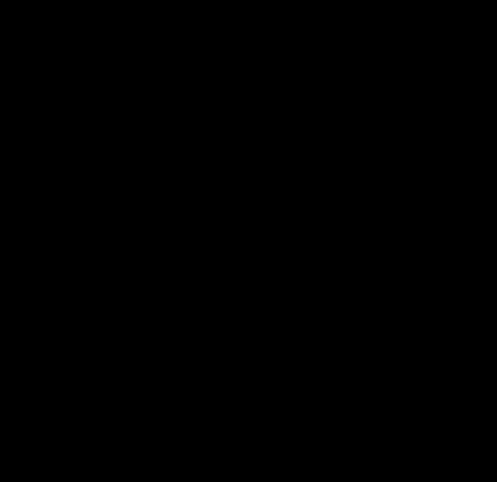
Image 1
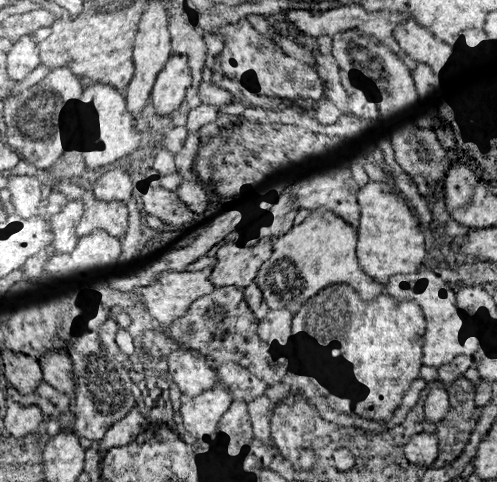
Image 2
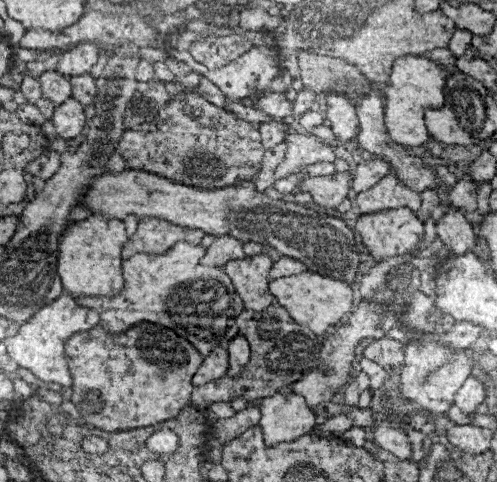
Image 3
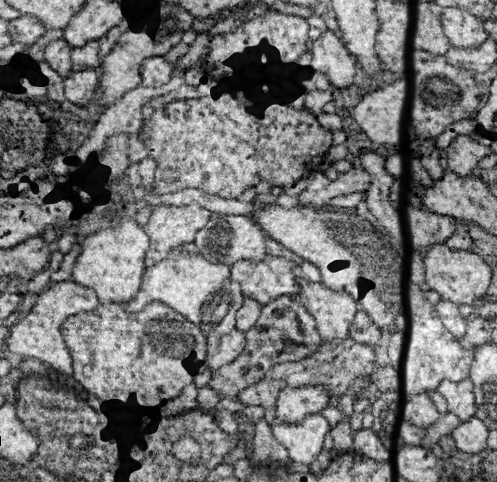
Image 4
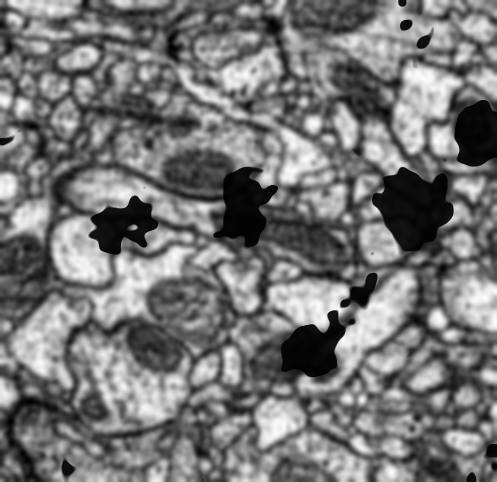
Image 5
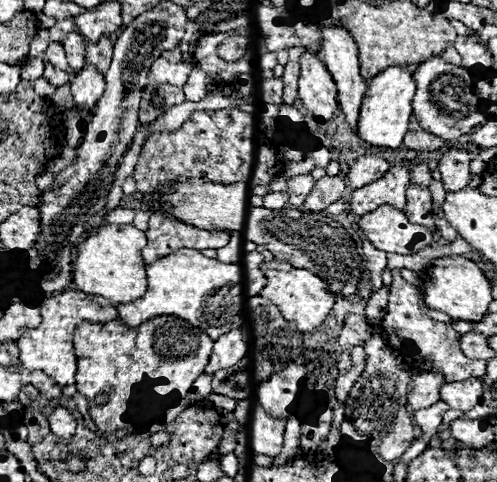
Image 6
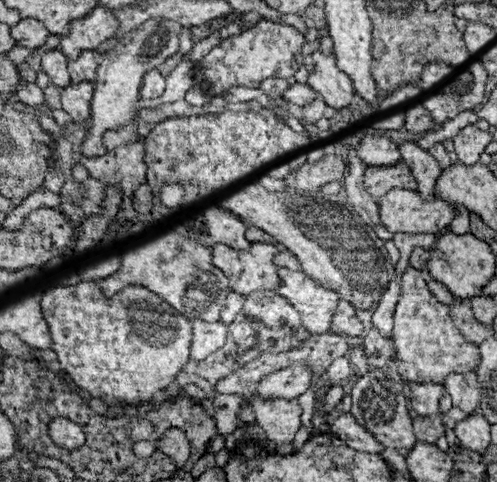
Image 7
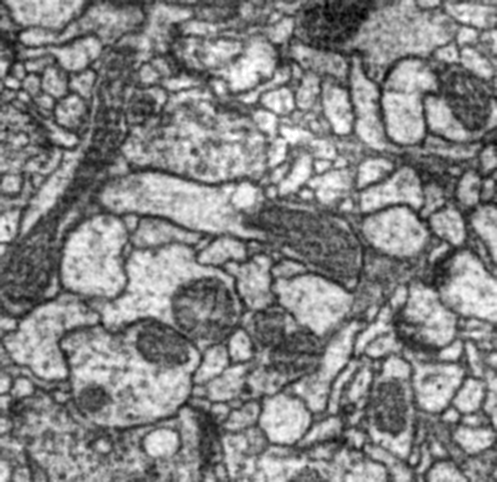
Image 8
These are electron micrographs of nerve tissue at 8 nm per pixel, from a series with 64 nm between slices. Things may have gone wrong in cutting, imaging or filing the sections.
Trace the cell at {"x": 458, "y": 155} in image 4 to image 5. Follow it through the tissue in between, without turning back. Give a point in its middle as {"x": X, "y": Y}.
{"x": 458, "y": 214}

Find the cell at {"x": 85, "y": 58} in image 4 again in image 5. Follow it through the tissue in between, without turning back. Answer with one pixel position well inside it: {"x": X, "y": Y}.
{"x": 84, "y": 91}

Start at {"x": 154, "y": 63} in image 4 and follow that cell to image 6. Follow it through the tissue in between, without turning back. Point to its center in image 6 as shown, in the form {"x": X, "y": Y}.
{"x": 163, "y": 73}

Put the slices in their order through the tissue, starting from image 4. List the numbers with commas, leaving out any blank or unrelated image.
4, 7, 2, 6, 8, 3, 5

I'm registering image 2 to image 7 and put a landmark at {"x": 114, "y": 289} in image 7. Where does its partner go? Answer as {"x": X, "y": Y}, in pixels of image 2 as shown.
{"x": 360, "y": 286}

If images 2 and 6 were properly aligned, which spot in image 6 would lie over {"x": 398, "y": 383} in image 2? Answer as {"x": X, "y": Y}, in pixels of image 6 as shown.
{"x": 99, "y": 396}

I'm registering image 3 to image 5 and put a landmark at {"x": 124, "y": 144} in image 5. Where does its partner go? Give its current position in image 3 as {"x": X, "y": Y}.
{"x": 126, "y": 144}

